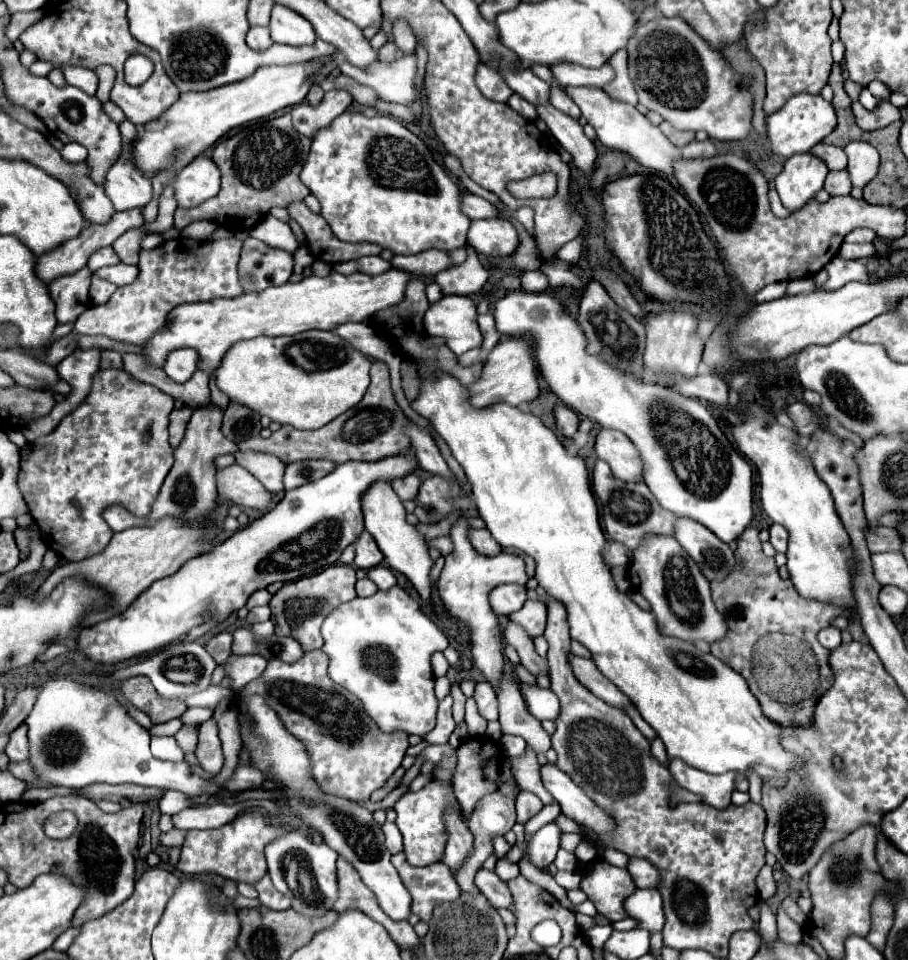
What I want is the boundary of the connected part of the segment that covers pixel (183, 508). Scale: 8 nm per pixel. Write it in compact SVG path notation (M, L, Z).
M216 406L194 410L192 420L186 428L186 436L182 444L178 446L178 450L174 452L176 462L164 480L164 486L158 494L158 500L152 506L152 512L146 518L136 518L124 506L114 504L102 512L102 518L106 520L106 524L114 532L122 532L132 526L144 526L144 524L152 526L162 516L176 516L176 518L184 518L186 522L198 522L206 514L212 514L212 510L216 508L216 496L218 496L216 492L216 470L218 468L214 466L214 460L220 454L234 454L238 450L236 442L230 442L220 432L220 424L222 424L222 412Z

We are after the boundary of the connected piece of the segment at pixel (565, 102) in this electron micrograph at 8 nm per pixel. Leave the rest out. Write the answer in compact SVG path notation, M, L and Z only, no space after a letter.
M550 86L550 104L572 118L580 118L580 108L560 86Z

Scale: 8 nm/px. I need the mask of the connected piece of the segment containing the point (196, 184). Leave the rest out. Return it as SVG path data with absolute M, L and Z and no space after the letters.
M208 156L194 158L174 178L174 198L182 208L194 208L220 190L220 170Z

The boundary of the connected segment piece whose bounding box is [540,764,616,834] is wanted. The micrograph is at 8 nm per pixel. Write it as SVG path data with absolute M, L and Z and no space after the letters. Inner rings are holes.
M554 764L542 766L540 776L544 788L558 800L562 814L576 820L578 824L590 826L598 834L606 834L616 828L612 818L602 808L598 808L590 798L586 798L584 790L576 786L572 778L558 770Z

